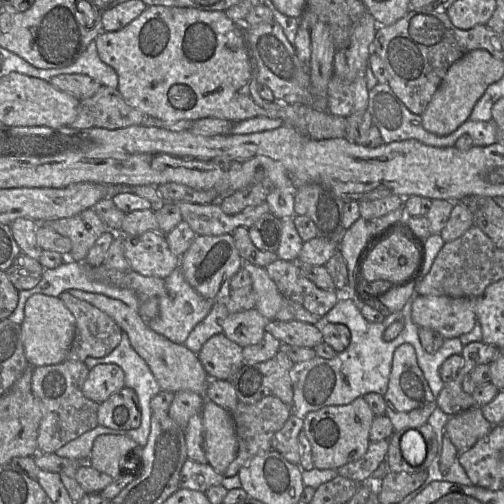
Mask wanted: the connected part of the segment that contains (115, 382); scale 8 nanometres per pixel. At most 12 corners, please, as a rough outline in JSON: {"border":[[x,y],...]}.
{"border":[[98,364],[83,384],[98,404],[125,387],[116,364]]}

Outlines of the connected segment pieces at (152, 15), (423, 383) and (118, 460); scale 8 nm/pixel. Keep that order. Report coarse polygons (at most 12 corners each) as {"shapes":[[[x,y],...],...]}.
{"shapes":[[[147,6],[95,39],[132,107],[170,122],[345,117],[268,102],[243,23]],[[411,344],[394,351],[385,415],[394,432],[438,407]],[[127,436],[95,438],[88,463],[113,479],[141,447]]]}

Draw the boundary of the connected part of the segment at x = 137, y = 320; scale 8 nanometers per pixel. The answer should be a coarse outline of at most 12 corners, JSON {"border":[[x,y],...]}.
{"border":[[79,289],[147,363],[161,390],[205,395],[196,353],[154,332],[120,300]]}

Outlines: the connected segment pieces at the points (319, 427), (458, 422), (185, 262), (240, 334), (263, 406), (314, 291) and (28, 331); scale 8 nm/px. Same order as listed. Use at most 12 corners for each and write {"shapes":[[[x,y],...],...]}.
{"shapes":[[[363,397],[304,417],[314,468],[366,453],[375,415]],[[475,405],[451,415],[445,433],[461,454],[493,425]],[[232,234],[197,236],[180,257],[185,280],[224,302],[242,267]],[[256,308],[228,314],[223,334],[244,348],[268,322]],[[277,397],[230,413],[237,456],[224,477],[271,450],[293,408]],[[295,261],[265,269],[285,299],[325,316],[340,298],[316,286]],[[33,294],[22,341],[33,367],[67,358],[76,321],[60,297]]]}

